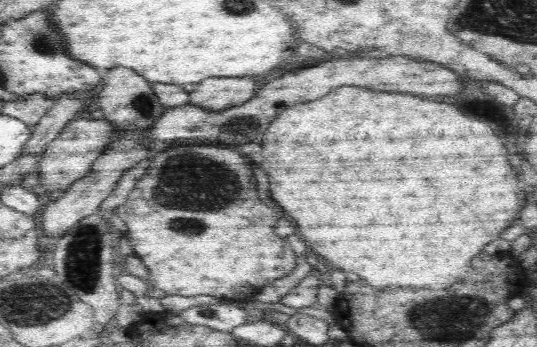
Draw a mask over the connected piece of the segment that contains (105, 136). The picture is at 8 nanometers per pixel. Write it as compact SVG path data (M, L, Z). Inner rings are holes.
M73 119L45 148L45 154L37 165L41 176L40 188L66 191L73 182L89 174L95 158L99 158L115 140L115 132L117 127L107 119Z

